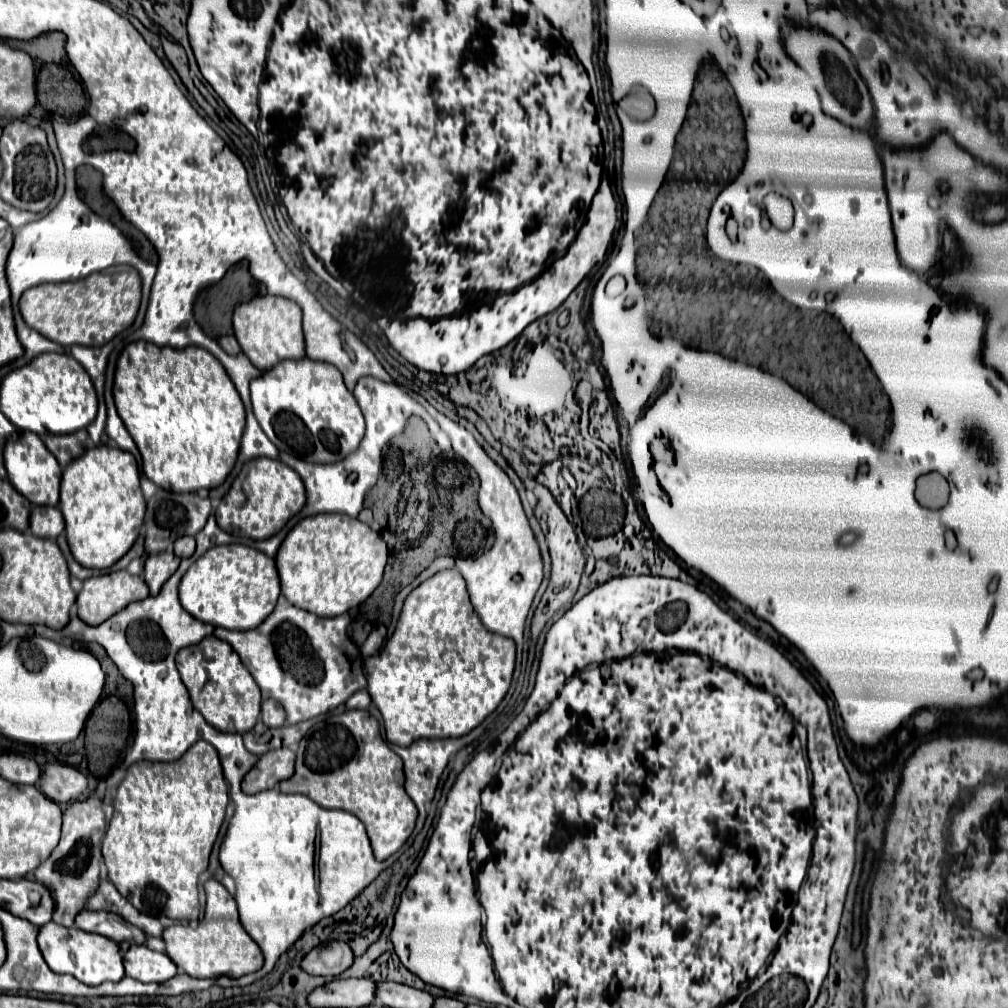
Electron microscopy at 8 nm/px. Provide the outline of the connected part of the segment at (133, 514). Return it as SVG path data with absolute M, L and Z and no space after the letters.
M87 448L61 474L59 510L65 518L65 534L73 558L87 568L113 566L133 546L145 516L135 458L119 448Z

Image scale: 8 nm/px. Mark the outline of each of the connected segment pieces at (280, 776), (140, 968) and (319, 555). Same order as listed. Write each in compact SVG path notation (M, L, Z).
M289 748L271 750L269 754L263 754L257 764L245 774L241 782L241 790L245 794L257 794L263 790L271 790L281 780L289 778L293 774L295 766L295 752Z
M133 944L123 954L125 976L135 978L139 982L165 982L177 974L175 964L169 960L167 954L149 950L143 944Z
M315 514L299 520L277 550L281 594L293 606L317 616L339 616L359 606L379 586L387 544L367 524L343 514Z

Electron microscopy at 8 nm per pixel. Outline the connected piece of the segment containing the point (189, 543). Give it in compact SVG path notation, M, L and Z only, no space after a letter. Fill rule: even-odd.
M181 536L173 544L173 550L179 558L189 558L195 552L195 538L193 536Z

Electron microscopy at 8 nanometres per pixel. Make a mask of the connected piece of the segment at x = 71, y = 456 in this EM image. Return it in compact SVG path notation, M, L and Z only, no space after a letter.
M77 430L77 434L49 434L43 438L45 446L51 454L55 454L61 468L65 468L71 460L75 460L87 442L87 430Z

